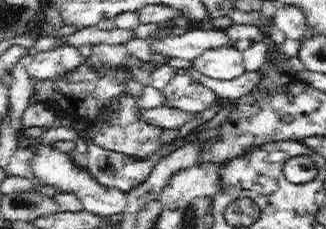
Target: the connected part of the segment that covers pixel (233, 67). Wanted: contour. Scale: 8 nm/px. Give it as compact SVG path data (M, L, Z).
M224 45L218 49L208 49L193 59L198 71L216 79L234 79L246 71L243 53Z

